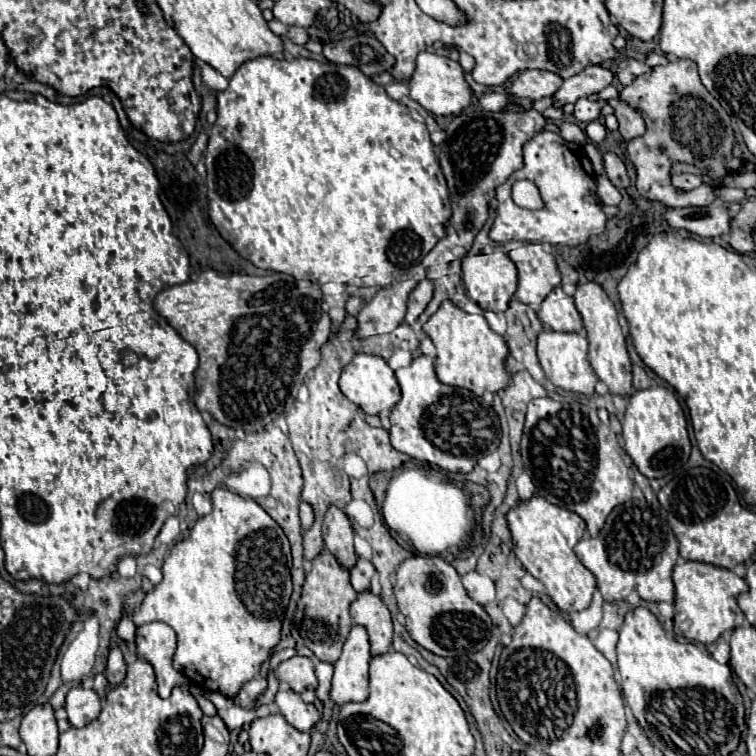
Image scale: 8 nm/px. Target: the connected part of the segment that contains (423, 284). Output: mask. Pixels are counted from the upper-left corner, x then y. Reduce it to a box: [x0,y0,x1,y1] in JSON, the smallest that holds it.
[406,278,434,324]

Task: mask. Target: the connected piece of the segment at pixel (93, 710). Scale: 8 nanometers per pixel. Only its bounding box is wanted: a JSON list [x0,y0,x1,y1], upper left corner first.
[66,686,100,726]

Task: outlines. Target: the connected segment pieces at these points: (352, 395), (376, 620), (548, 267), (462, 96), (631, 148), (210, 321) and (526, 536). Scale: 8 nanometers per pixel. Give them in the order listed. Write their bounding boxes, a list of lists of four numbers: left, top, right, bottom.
[[340,352,400,414],[350,592,392,656],[508,244,560,304],[408,52,474,116],[620,60,734,208],[154,268,330,434],[506,494,596,614]]

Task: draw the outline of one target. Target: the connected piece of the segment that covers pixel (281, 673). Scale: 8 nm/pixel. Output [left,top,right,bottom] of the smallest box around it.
[276,656,318,694]

